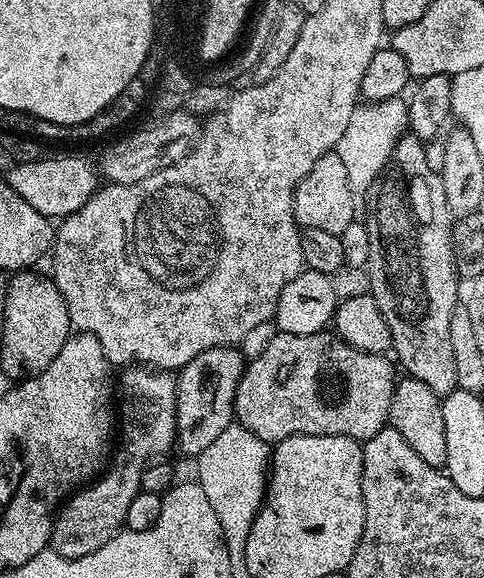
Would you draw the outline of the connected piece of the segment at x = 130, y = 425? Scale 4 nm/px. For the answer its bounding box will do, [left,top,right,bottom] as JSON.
[49,364,177,558]

